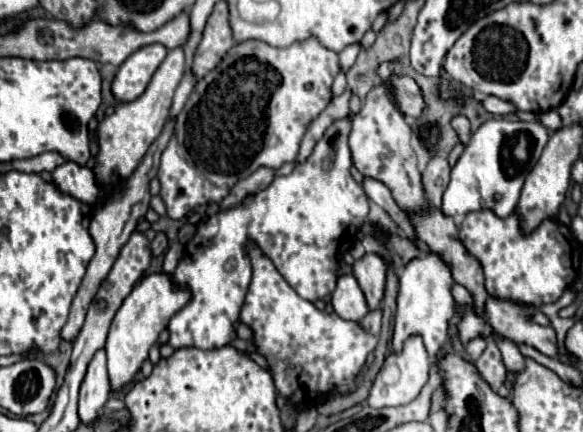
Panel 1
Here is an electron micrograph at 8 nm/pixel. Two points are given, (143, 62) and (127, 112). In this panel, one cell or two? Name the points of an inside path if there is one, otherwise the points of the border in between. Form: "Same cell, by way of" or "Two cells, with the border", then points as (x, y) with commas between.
Two cells, with the border (117, 103), (131, 102), (131, 100), (135, 100), (135, 98), (139, 98), (143, 94), (153, 74), (155, 74), (161, 62), (167, 56), (168, 49)

